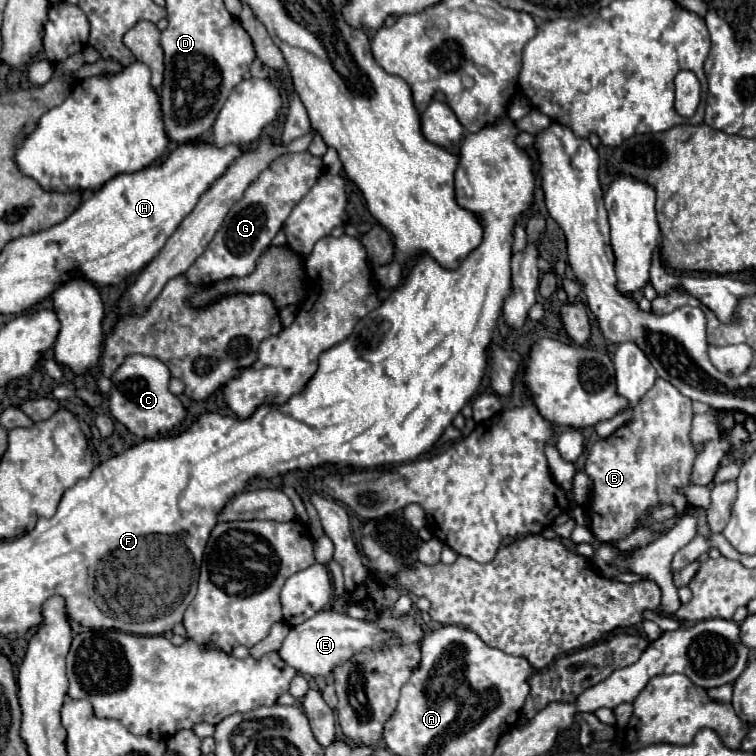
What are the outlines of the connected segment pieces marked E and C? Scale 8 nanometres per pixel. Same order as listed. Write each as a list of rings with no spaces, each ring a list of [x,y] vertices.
[[[321,610],[321,612],[317,612],[317,616],[291,628],[291,632],[287,634],[287,638],[279,650],[279,656],[289,666],[293,666],[299,674],[329,676],[335,666],[343,664],[353,654],[361,652],[363,648],[381,648],[381,646],[385,646],[385,642],[389,638],[391,638],[391,634],[379,630],[375,622],[357,620],[357,618],[333,612],[333,610]]]
[[[141,354],[129,356],[111,378],[113,390],[109,394],[109,408],[113,418],[139,438],[155,438],[171,432],[185,420],[187,410],[181,400],[169,392],[169,378],[169,370],[161,360]]]

